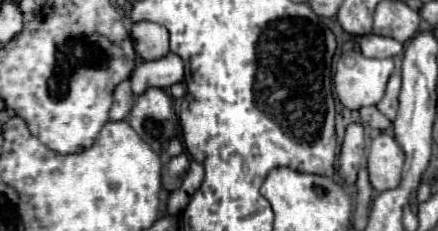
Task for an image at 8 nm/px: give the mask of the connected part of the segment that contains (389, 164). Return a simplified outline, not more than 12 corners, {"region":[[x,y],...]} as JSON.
{"region":[[380,133],[368,149],[374,191],[400,185],[404,151]]}

